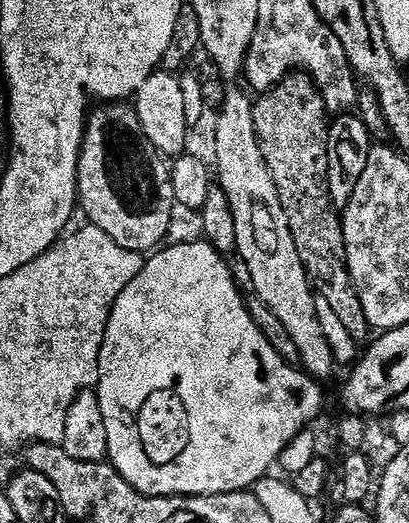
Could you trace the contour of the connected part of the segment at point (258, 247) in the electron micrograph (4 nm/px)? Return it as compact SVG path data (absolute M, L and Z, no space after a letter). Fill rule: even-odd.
M227 91L226 101L216 117L218 129L214 132L213 163L216 165L217 183L224 194L228 194L232 218L236 220L236 256L242 259L255 294L270 307L271 314L282 323L287 338L294 343L306 375L326 382L336 370L333 351L317 321L316 293L300 262L300 254L272 182L272 174L264 162L264 154L260 154L251 97L242 92Z

